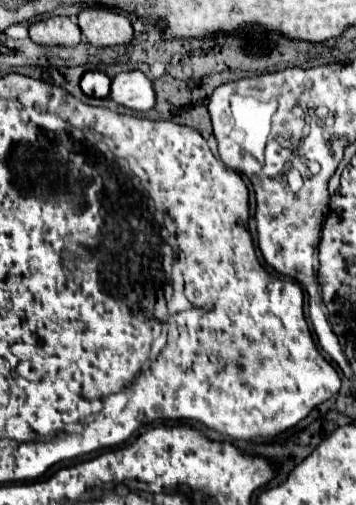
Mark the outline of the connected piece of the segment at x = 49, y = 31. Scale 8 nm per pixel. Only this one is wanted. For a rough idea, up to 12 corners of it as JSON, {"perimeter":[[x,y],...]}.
{"perimeter":[[70,17],[30,25],[36,45],[80,43],[80,27]]}

